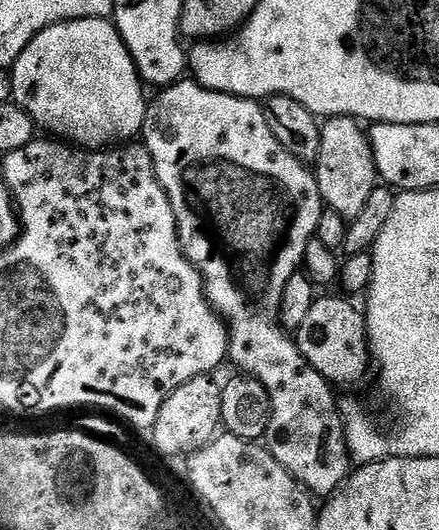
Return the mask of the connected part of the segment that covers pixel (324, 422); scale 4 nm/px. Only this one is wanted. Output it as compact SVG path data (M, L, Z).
M181 78L175 84L157 91L155 94L157 95L156 101L148 104L144 115L142 143L154 162L156 177L162 190L166 190L166 194L172 199L176 229L182 250L188 261L199 270L200 276L204 280L204 293L208 295L208 303L224 317L228 325L230 360L240 367L237 369L243 375L255 376L257 380L261 380L270 394L272 413L266 437L266 447L270 450L270 454L274 454L274 458L278 458L278 462L282 462L282 466L286 466L286 470L290 470L292 477L304 485L313 497L327 498L344 485L354 468L354 461L348 455L348 443L344 437L344 418L340 415L338 399L336 400L335 394L332 393L335 392L333 385L329 384L325 376L318 374L318 370L314 370L314 366L310 366L310 362L306 362L306 358L302 358L296 341L290 335L289 329L284 327L280 314L284 305L286 282L290 282L292 275L303 265L306 246L308 241L315 237L320 216L326 207L324 199L320 197L315 171L305 161L294 158L294 154L290 154L290 150L286 150L286 146L282 146L278 142L278 138L274 138L274 130L270 130L264 109L257 101L203 88L192 78Z

